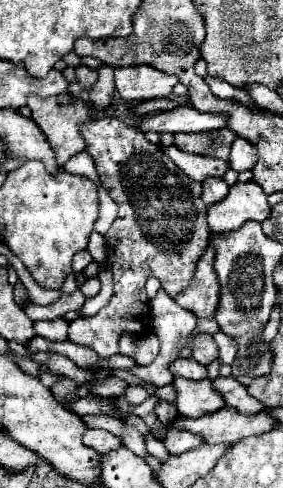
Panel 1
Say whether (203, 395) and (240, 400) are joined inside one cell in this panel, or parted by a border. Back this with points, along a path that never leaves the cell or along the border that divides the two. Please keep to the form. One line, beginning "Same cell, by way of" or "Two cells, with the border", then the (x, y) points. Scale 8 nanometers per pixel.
Two cells, with the border (211, 381), (213, 390), (217, 391), (221, 395), (221, 400), (224, 400), (225, 408)

